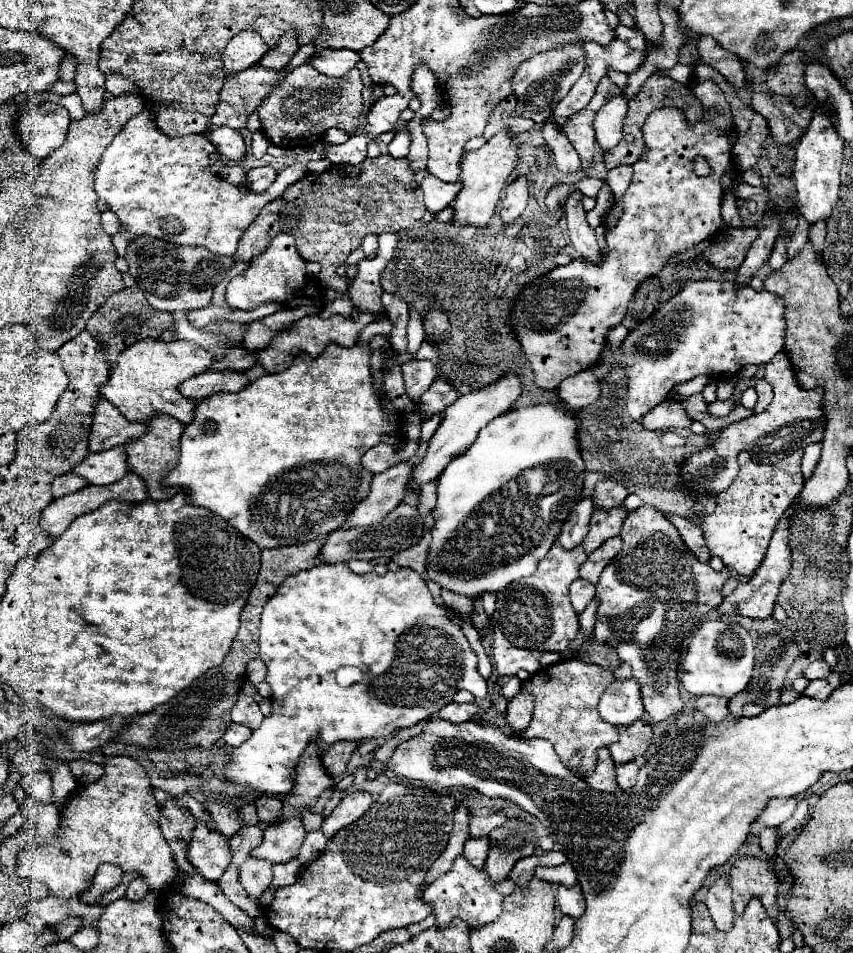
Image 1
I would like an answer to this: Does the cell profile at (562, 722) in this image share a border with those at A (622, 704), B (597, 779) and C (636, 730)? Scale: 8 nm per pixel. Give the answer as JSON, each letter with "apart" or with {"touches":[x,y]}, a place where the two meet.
{"A":{"touches":[598,709]},"B":{"touches":[595,761]},"C":{"touches":[615,740]}}

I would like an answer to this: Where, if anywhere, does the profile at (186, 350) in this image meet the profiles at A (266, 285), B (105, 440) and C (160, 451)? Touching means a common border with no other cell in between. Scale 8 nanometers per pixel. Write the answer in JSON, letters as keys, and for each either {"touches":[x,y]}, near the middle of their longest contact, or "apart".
{"A":"apart","B":{"touches":[121,412]},"C":{"touches":[168,416]}}

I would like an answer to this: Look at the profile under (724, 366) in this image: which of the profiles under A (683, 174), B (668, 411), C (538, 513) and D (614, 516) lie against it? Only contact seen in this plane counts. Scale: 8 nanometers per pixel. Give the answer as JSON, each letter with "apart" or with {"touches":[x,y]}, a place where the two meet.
{"A":{"touches":[598,357]},"B":{"touches":[654,407]},"C":{"touches":[594,375]},"D":"apart"}

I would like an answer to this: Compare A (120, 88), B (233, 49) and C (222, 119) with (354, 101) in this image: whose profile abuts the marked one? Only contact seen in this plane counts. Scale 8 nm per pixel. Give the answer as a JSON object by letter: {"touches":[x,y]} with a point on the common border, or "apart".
{"A":"apart","B":"apart","C":{"touches":[271,92]}}

